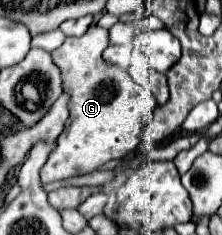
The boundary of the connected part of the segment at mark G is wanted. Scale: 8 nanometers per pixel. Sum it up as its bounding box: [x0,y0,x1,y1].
[40,25,156,183]

